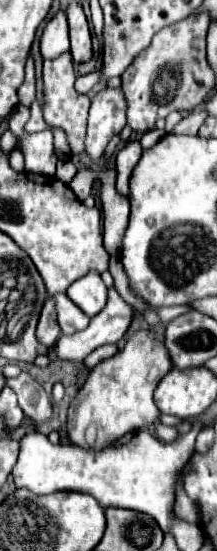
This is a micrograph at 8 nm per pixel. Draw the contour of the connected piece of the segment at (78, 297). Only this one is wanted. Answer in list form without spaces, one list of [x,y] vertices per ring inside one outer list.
[[[95,271],[87,273],[85,277],[77,279],[73,285],[69,285],[67,295],[89,317],[95,317],[97,313],[101,313],[107,303],[107,287],[101,281],[99,273],[95,273]]]

